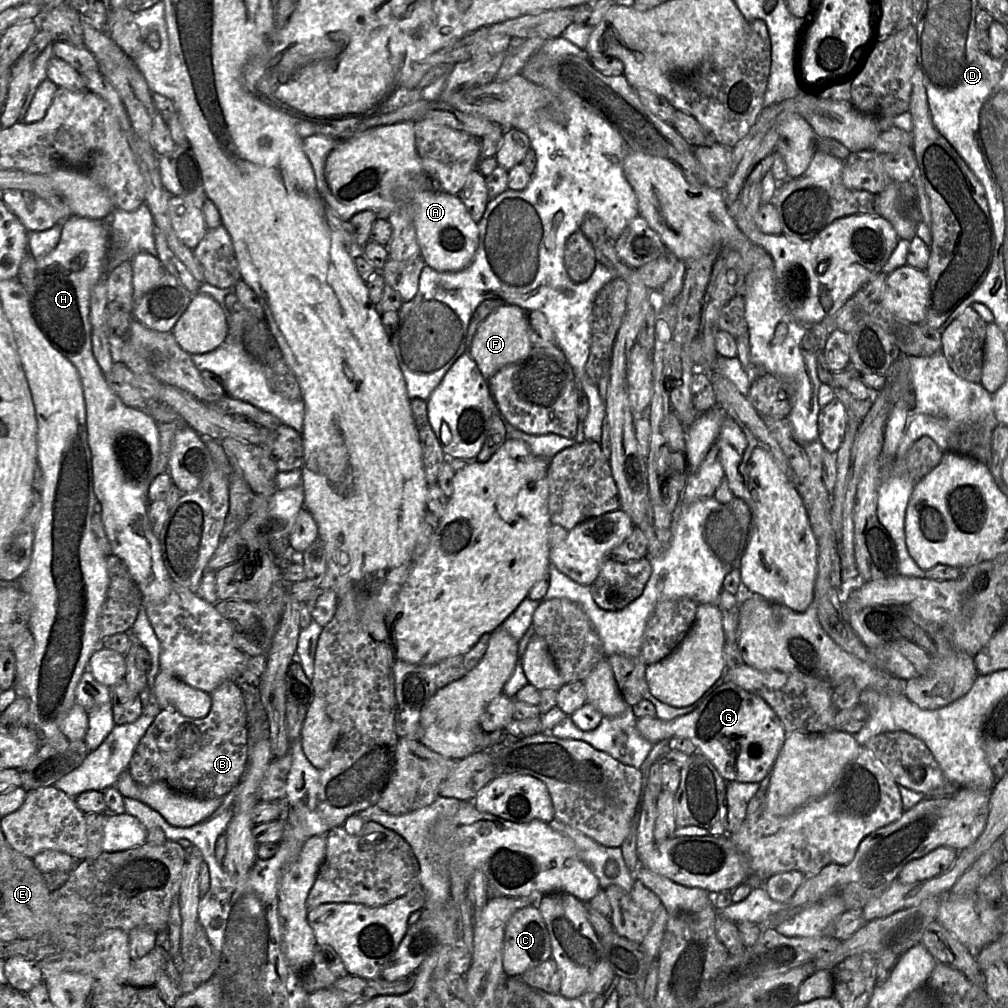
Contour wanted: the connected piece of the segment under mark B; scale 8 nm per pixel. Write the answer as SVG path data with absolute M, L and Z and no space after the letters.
M227 680L221 683L211 693L211 708L204 718L190 718L182 715L175 709L162 709L158 716L137 744L129 764L129 772L132 778L141 785L150 785L155 782L162 782L171 787L173 790L199 799L212 799L215 797L223 797L232 789L236 788L245 773L247 765L247 712L244 703L244 696L240 685L233 680Z

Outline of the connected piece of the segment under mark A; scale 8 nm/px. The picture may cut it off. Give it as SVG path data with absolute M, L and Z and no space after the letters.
M399 122L377 126L359 132L348 139L328 137L324 134L303 138L303 150L315 174L317 190L324 202L343 220L350 220L356 213L372 210L379 217L386 217L401 207L410 207L421 256L426 266L439 272L454 272L468 266L478 247L478 226L457 195L441 190L424 169L415 142L415 122Z

